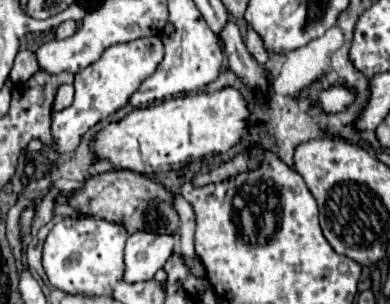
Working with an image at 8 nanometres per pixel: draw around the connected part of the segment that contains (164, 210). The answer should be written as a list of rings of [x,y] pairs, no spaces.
[[[110,170],[104,174],[94,174],[84,180],[84,186],[68,196],[68,204],[78,210],[78,214],[104,218],[104,220],[122,220],[130,234],[136,230],[148,230],[158,234],[178,234],[180,218],[172,208],[172,194],[142,174],[130,170]]]

